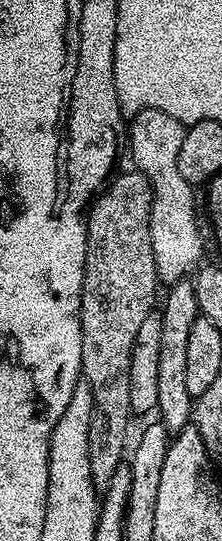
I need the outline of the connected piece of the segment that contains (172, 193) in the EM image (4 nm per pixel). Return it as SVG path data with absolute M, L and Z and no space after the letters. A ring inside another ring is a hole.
M145 109L133 114L130 121L130 157L134 160L133 168L142 173L152 187L152 207L150 208L150 242L152 243L152 259L156 259L156 275L163 286L175 285L178 281L189 278L199 268L202 257L204 239L200 231L196 231L196 219L200 209L194 206L195 186L180 175L180 167L176 167L176 159L180 159L180 143L184 143L187 126L180 119L172 119L164 111Z

